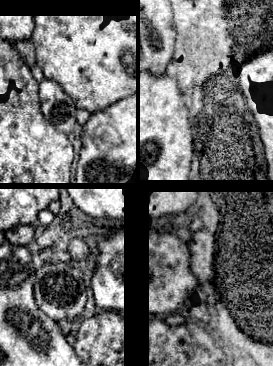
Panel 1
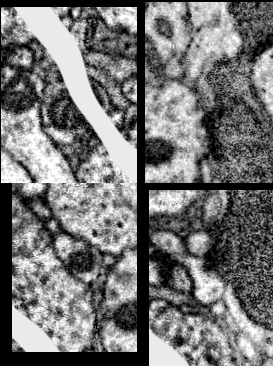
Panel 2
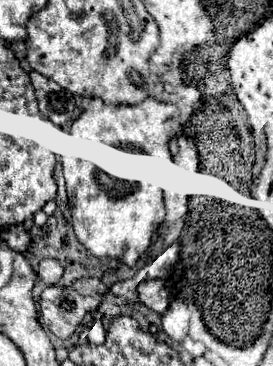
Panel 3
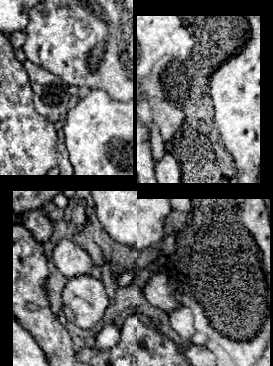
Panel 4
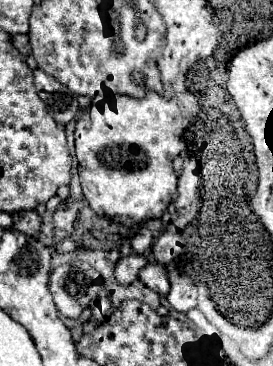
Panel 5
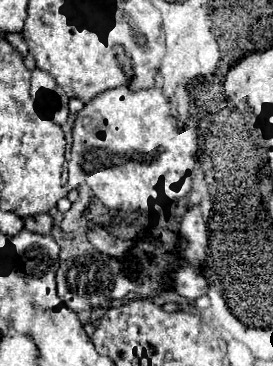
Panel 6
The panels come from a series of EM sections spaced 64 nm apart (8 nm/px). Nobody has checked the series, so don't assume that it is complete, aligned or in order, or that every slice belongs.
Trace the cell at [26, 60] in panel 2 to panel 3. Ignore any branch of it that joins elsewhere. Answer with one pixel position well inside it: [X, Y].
[16, 237]

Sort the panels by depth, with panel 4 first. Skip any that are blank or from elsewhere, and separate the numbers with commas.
4, 3, 5, 2, 6, 1

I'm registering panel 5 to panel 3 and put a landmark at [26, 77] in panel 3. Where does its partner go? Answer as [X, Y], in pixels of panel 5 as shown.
[28, 76]

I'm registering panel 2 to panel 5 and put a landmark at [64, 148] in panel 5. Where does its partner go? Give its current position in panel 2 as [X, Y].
[87, 309]

